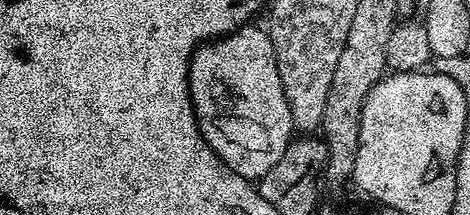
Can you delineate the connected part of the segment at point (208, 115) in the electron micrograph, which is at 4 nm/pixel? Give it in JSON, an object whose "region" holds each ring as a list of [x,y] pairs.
{"region":[[[256,24],[241,26],[232,34],[196,47],[188,61],[188,91],[206,144],[238,176],[259,180],[282,160],[294,127],[267,29],[259,30]]]}

